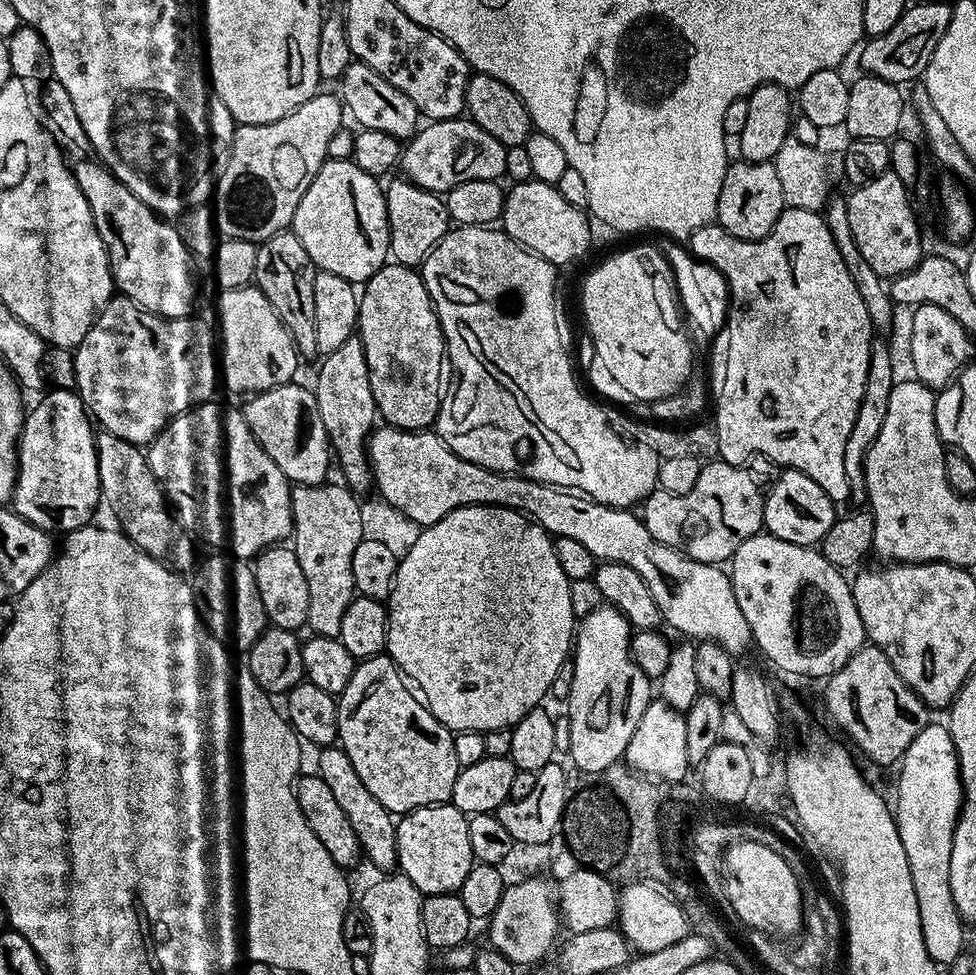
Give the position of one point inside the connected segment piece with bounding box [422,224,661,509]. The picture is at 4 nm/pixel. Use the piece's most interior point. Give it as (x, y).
(518, 408)

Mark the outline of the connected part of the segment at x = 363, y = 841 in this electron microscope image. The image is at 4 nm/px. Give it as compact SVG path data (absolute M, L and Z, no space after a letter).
M324 746L319 749L320 757L317 758L318 775L326 786L334 793L334 798L338 798L338 806L342 806L346 818L350 818L350 826L354 826L354 832L358 834L361 853L376 868L386 868L392 870L397 867L396 863L396 820L393 813L387 812L366 790L366 785L362 783L362 778L358 778L358 770L354 770L354 762L344 753L339 746Z

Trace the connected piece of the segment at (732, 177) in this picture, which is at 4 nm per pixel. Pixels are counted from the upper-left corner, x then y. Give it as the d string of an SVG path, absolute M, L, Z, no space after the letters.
M741 159L740 164L729 163L722 190L718 194L716 220L730 234L743 240L761 240L778 222L784 213L785 202L778 172L772 162L750 163Z

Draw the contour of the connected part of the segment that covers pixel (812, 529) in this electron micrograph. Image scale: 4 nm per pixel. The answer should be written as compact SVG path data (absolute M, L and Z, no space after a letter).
M791 470L781 473L776 485L767 489L764 498L764 528L767 535L805 546L819 545L832 523L838 519L837 505L832 503L826 490L814 482L814 478Z

